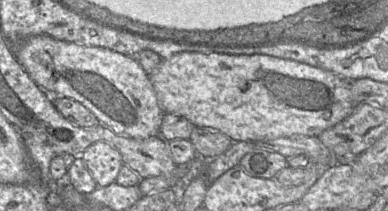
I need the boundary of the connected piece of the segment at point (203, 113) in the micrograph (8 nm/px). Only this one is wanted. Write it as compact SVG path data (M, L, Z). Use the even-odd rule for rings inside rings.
M182 52L161 59L149 79L164 113L182 116L195 127L220 131L232 142L267 141L292 135L319 136L348 117L356 107L350 89L352 80L305 63L270 55Z

